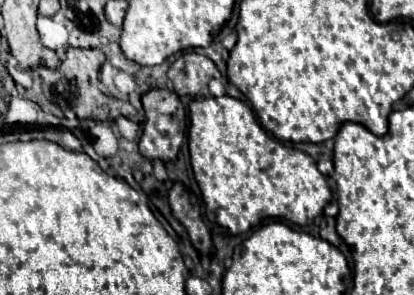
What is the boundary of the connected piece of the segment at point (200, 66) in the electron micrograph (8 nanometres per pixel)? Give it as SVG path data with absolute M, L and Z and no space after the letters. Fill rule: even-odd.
M196 52L178 56L168 70L168 86L178 96L208 96L208 82L212 78L220 78L218 68L208 56Z

